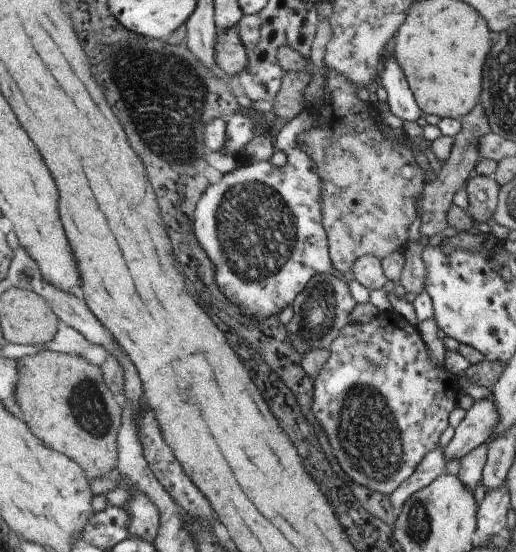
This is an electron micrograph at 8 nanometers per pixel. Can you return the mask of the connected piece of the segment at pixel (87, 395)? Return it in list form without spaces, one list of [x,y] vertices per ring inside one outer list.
[[[45,350],[35,357],[25,356],[20,361],[20,385],[16,396],[17,405],[25,415],[29,427],[47,447],[75,460],[88,475],[98,480],[116,472],[119,461],[117,433],[123,425],[123,407],[119,405],[115,393],[107,387],[101,367],[91,365],[82,355]]]

